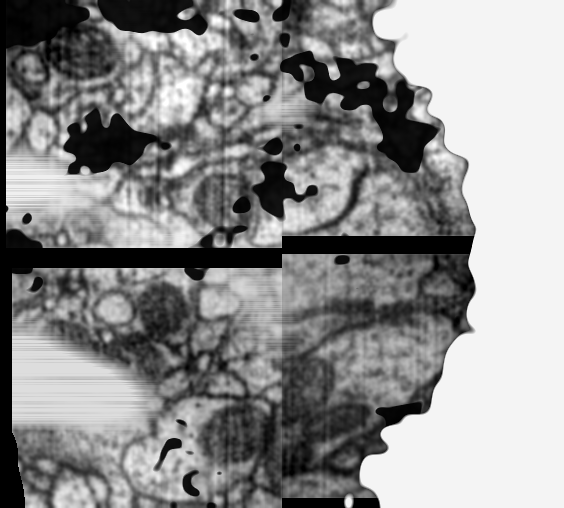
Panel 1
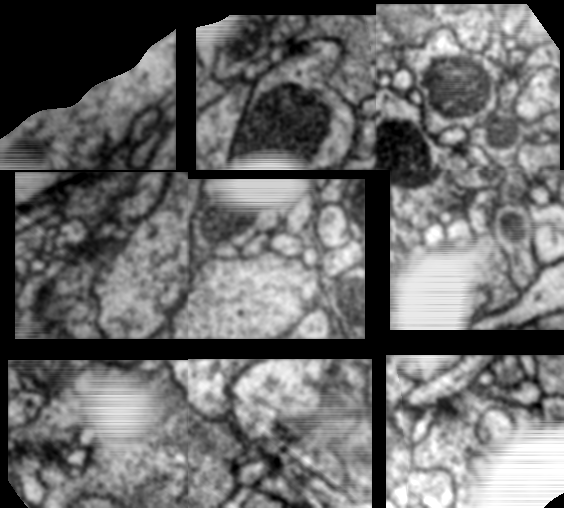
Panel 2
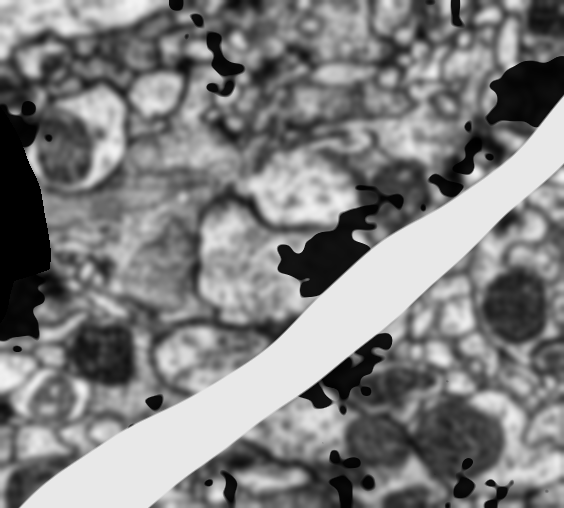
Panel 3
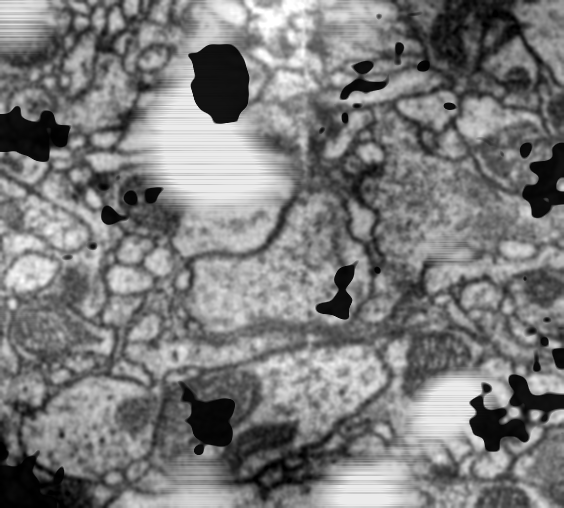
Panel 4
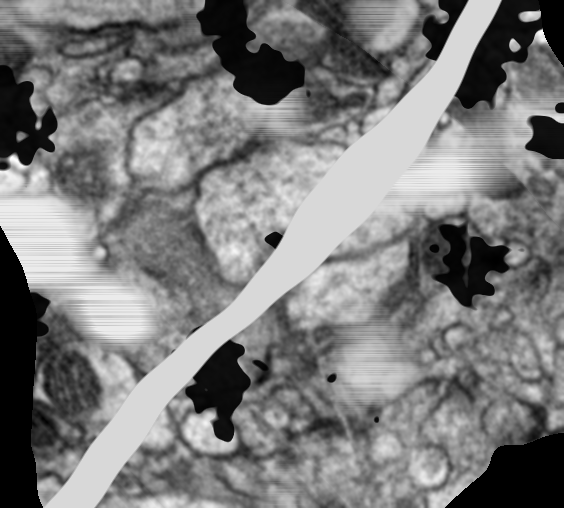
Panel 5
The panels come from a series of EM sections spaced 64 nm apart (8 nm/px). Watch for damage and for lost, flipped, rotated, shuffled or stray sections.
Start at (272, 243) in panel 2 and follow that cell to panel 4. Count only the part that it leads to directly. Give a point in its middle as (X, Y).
(159, 262)

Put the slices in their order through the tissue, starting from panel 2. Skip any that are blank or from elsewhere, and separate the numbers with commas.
2, 5, 3, 1, 4

